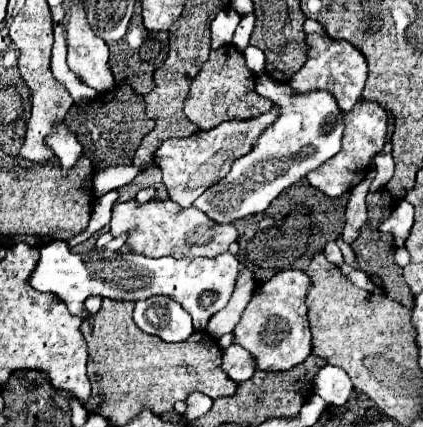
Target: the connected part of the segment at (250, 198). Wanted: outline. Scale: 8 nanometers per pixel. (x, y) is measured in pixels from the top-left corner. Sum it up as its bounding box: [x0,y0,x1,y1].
[195,74,345,224]

